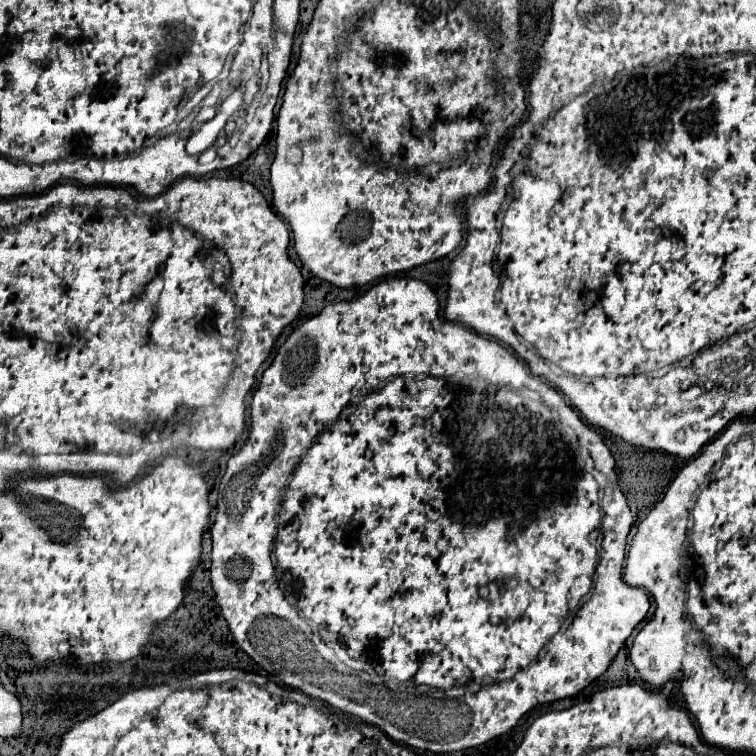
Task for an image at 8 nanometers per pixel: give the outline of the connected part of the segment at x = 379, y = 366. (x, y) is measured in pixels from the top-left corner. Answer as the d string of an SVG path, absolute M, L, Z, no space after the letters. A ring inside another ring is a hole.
M388 278L388 280L382 280L382 282L374 284L370 290L366 290L360 298L356 298L356 300L346 300L346 302L334 302L334 304L328 304L318 316L312 316L312 318L304 320L298 328L294 328L294 332L292 332L292 334L286 338L286 342L278 348L278 354L274 356L272 364L264 370L264 374L262 374L262 378L260 378L260 384L258 384L258 390L256 390L256 394L252 396L252 404L250 404L250 432L248 432L248 440L246 440L244 446L242 446L242 448L240 448L240 450L228 460L228 468L226 468L226 472L224 472L224 476L222 476L222 480L220 480L220 488L218 488L218 514L216 514L216 522L214 522L214 526L212 526L212 566L210 566L210 578L212 578L212 590L214 590L214 594L216 594L216 604L218 604L218 608L220 608L222 618L228 622L228 628L230 628L230 632L234 634L236 644L238 644L238 646L240 646L240 648L242 648L242 650L244 650L244 652L246 652L246 654L248 654L258 666L262 666L268 674L280 678L280 682L282 682L284 686L288 686L288 688L296 688L296 690L300 690L300 692L304 692L304 694L308 694L308 696L312 696L312 698L324 700L326 704L338 708L338 710L350 712L350 714L362 718L364 722L378 726L378 728L384 730L392 740L396 740L396 742L404 742L404 744L408 744L408 746L412 746L412 748L420 748L420 750L430 750L430 752L436 752L436 754L444 754L444 752L458 752L458 750L466 750L466 748L480 746L480 744L484 744L484 742L490 742L492 738L498 738L498 736L510 732L510 730L518 724L518 720L520 720L528 710L532 710L534 706L540 706L540 704L548 704L548 702L556 702L556 700L562 700L562 698L576 696L580 690L584 690L588 684L592 684L598 676L602 676L602 674L606 672L606 668L610 666L610 662L614 660L614 656L618 654L618 650L624 646L626 638L634 632L634 628L636 628L636 626L646 618L646 614L648 614L650 600L648 600L646 592L644 592L642 588L632 588L632 586L628 586L628 584L622 580L622 566L624 566L624 556L626 556L626 538L628 538L628 532L630 532L632 524L634 524L632 512L630 512L630 508L628 508L626 496L622 494L622 490L620 490L618 486L608 488L608 490L604 492L603 498L603 486L600 487L598 481L604 481L604 476L601 478L600 472L598 472L596 468L600 468L610 480L616 480L616 474L614 474L614 458L612 458L608 446L604 444L604 440L602 440L592 428L588 428L588 426L578 418L578 414L576 414L576 412L564 402L564 398L562 398L552 386L546 386L546 382L542 382L538 376L532 376L524 361L517 358L507 347L498 344L496 340L492 340L492 338L484 338L484 336L478 336L476 332L472 332L472 330L460 326L460 324L452 324L452 322L448 322L448 320L442 320L442 318L438 316L438 298L436 298L436 294L432 292L432 288L430 288L428 284L424 284L424 282L420 282L420 280L410 280L410 278ZM580 449L581 453L590 452L589 458L583 458L582 460ZM600 528L602 528L602 550L600 550L599 562L598 554L601 543ZM274 536L276 536L274 556L276 556L276 560L278 560L278 572L280 572L280 574L288 574L288 572L290 572L290 576L292 576L292 586L298 590L298 608L300 608L300 612L302 612L302 616L304 616L306 620L302 620L302 618L298 616L296 608L290 606L290 604L286 602L284 594L280 592L279 573L276 573L274 562L272 562L272 542L274 542ZM349 658L372 664L374 671L356 671L351 669L346 663ZM376 672L378 672L380 676L384 676L384 678L390 678L390 680L412 682L412 684L424 684L424 686L432 686L432 688L440 688L440 690L450 690L450 688L454 688L454 686L468 686L468 684L476 684L476 686L484 686L484 688L482 688L480 692L476 692L476 694L464 694L462 698L444 698L442 692L420 692L420 690L418 690L416 686L412 686L412 684L410 684L408 688L400 688L400 686L398 686L398 694L400 694L400 696L406 694L406 698L404 698L404 700L400 698L398 704L396 704L396 688L388 688L386 684L376 684L376 686L374 686L374 684L370 682L371 676L377 676Z

